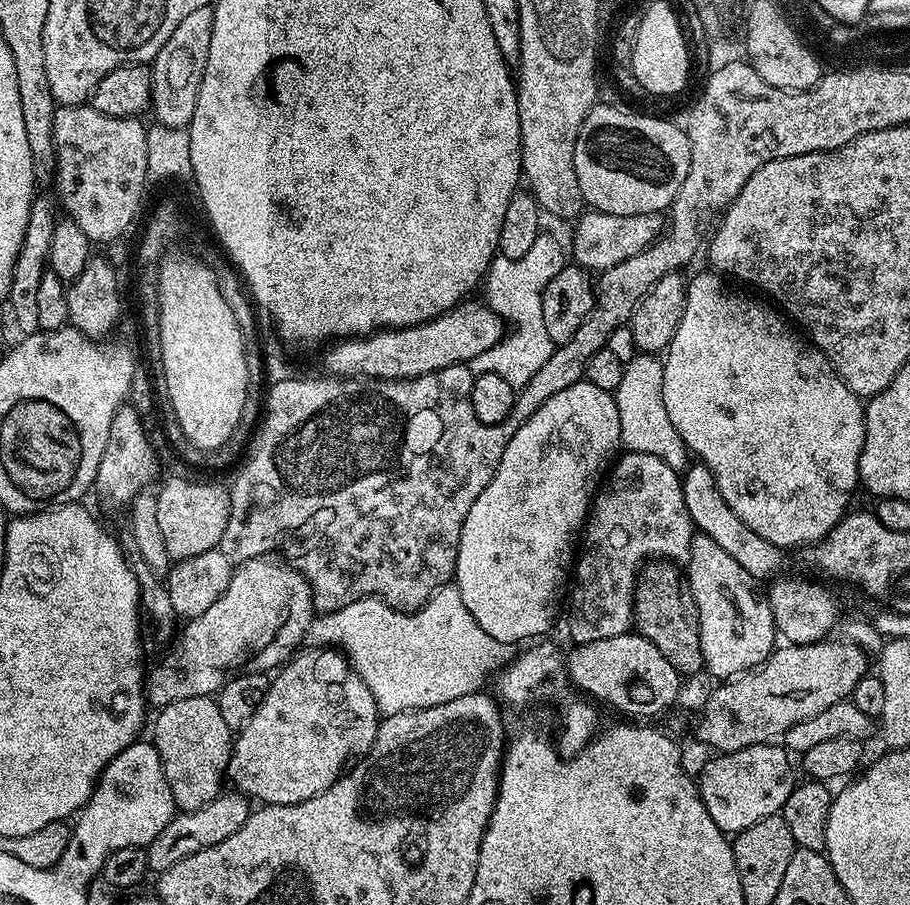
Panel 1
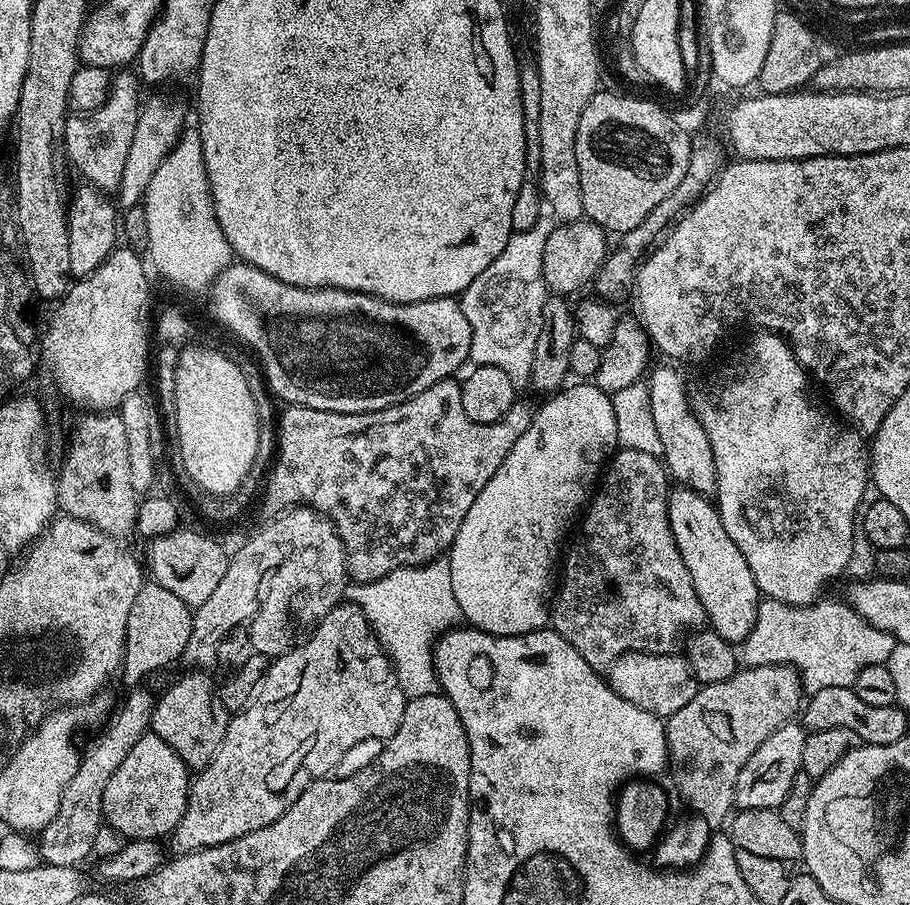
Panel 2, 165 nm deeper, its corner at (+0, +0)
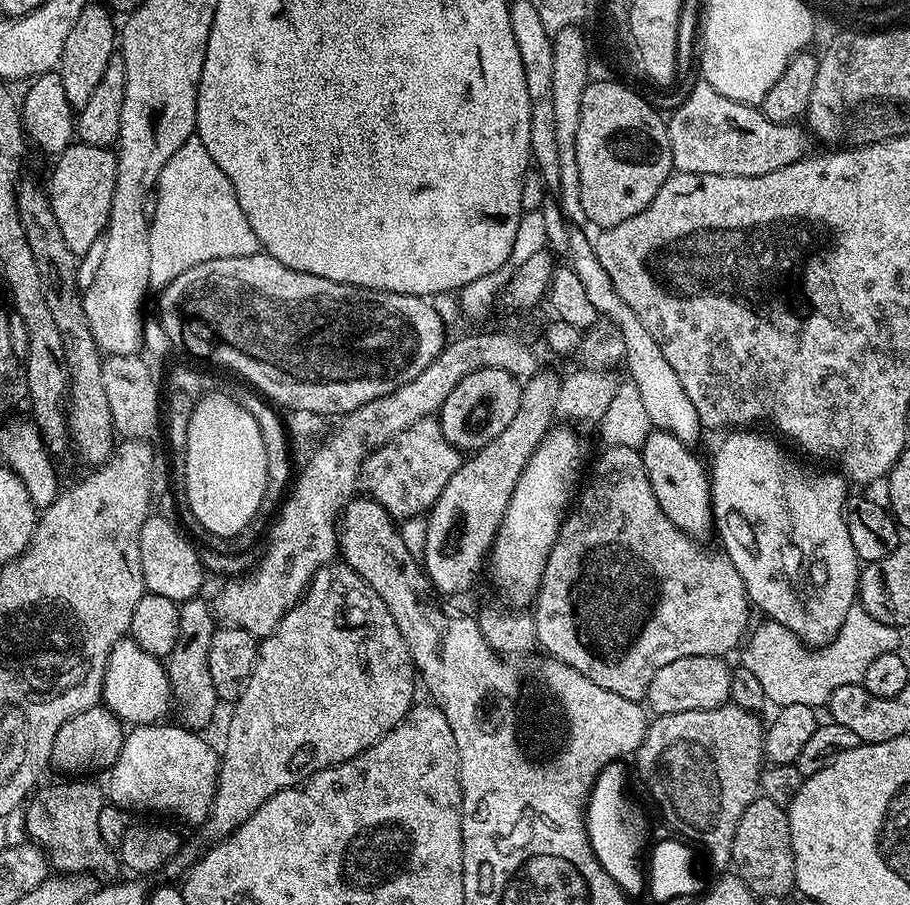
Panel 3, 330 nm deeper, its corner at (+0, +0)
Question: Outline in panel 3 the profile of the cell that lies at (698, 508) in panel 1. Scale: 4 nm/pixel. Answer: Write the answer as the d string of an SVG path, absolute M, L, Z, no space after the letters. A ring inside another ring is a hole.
M573 238L566 260L574 274L578 274L586 295L590 297L590 302L594 302L597 313L603 314L614 326L618 326L624 339L623 363L628 364L628 372L632 375L629 376L630 382L638 386L638 394L642 394L642 403L646 414L650 414L653 429L674 434L674 438L678 438L683 444L695 445L695 440L699 438L700 432L702 433L698 410L694 410L694 402L686 398L686 390L682 390L678 374L674 374L674 369L670 362L666 362L662 350L658 350L658 342L650 334L650 330L646 330L638 314L634 314L634 310L630 310L630 306L626 306L622 298L618 298L618 290L614 290L610 276L606 274L606 270L602 270L602 262L598 262L595 243L588 242L583 252L580 249L580 240Z

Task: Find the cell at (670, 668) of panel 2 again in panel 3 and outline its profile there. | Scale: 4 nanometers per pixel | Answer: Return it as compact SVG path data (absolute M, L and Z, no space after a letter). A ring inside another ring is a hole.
M691 656L678 658L678 662L669 662L662 666L648 687L646 704L653 708L656 716L678 714L686 710L710 710L729 703L732 695L733 669L728 669L727 659L719 656Z

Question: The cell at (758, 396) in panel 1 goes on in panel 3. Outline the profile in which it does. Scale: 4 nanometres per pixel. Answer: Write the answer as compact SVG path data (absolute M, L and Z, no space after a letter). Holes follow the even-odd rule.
M732 430L728 436L716 448L716 457L710 460L710 479L712 482L712 514L714 528L720 531L720 540L724 543L723 555L738 570L742 582L748 591L749 601L756 604L765 612L764 616L776 623L786 626L788 631L799 638L807 646L819 646L828 644L842 629L846 620L846 614L857 603L860 590L860 569L862 562L856 557L854 542L850 542L850 530L846 530L846 518L844 517L844 503L849 498L850 488L843 475L832 472L815 472L812 468L800 468L800 464L780 444L775 444L768 436L759 436L756 430Z

